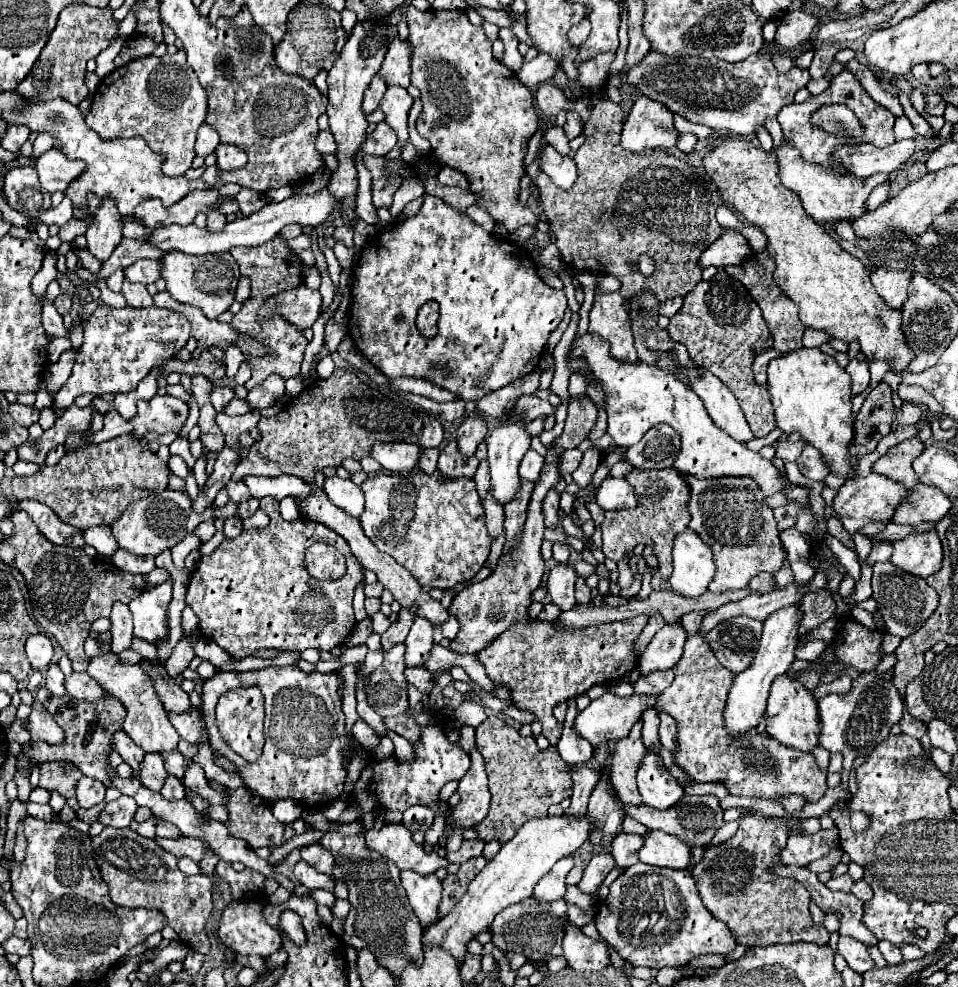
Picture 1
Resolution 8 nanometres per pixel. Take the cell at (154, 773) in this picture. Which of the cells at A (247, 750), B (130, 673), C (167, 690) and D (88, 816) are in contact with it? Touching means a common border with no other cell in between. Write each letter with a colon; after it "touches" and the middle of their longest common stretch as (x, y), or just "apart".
A: apart
B: touches (154, 751)
C: apart
D: apart

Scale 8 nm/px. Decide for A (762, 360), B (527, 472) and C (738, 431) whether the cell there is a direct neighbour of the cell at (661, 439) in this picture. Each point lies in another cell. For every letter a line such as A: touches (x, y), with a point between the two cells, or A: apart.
A: apart
B: apart
C: apart

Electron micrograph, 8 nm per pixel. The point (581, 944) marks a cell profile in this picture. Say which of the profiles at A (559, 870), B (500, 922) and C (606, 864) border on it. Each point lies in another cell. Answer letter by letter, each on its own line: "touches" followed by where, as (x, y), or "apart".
A: apart
B: touches (563, 937)
C: apart

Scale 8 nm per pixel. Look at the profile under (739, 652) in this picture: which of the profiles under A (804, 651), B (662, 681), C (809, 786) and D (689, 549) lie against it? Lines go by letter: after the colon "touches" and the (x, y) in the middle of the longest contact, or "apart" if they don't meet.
A: apart
B: apart
C: touches (717, 657)
D: apart

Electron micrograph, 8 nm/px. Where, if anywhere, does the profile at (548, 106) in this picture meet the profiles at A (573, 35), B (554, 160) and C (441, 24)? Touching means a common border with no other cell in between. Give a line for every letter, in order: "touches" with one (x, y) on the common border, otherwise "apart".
A: apart
B: apart
C: touches (536, 104)

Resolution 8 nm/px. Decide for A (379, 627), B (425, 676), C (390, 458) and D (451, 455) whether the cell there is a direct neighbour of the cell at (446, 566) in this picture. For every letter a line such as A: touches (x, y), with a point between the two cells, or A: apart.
A: apart
B: apart
C: touches (400, 471)
D: touches (453, 477)

